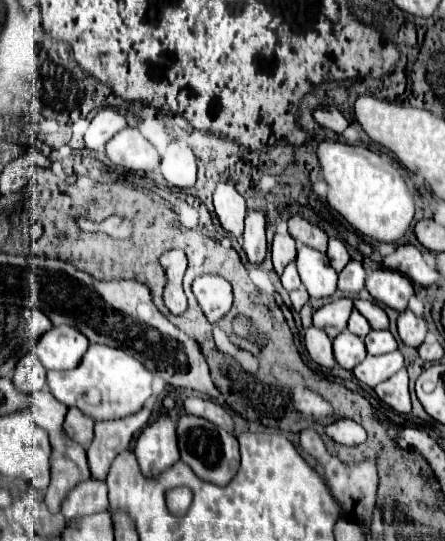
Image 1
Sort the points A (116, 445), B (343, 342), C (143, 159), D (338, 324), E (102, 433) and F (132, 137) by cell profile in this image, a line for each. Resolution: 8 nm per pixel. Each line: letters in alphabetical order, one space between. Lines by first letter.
A E
B
C F
D

